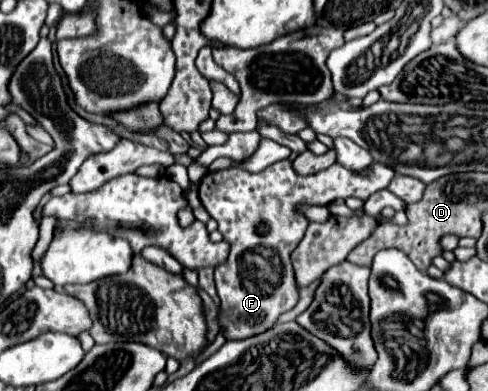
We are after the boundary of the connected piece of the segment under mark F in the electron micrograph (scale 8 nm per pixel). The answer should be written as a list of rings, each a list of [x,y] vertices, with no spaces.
[[[280,160],[268,166],[266,170],[258,174],[250,174],[240,168],[228,168],[228,170],[218,170],[218,172],[208,172],[198,188],[200,188],[200,200],[206,212],[218,222],[218,230],[222,232],[224,240],[230,242],[230,256],[226,260],[226,266],[218,266],[214,270],[214,280],[216,280],[216,290],[222,300],[220,304],[220,326],[224,328],[224,334],[228,340],[242,340],[254,334],[260,334],[274,326],[276,318],[290,310],[298,302],[298,288],[294,282],[294,272],[290,264],[290,252],[300,244],[304,238],[308,220],[304,216],[294,212],[296,204],[330,204],[332,200],[338,198],[348,198],[356,196],[360,200],[366,200],[370,194],[386,188],[390,180],[394,178],[394,170],[388,166],[374,162],[370,166],[370,172],[366,174],[350,174],[342,164],[332,164],[330,168],[314,174],[314,176],[300,176],[294,172],[290,160]]]

